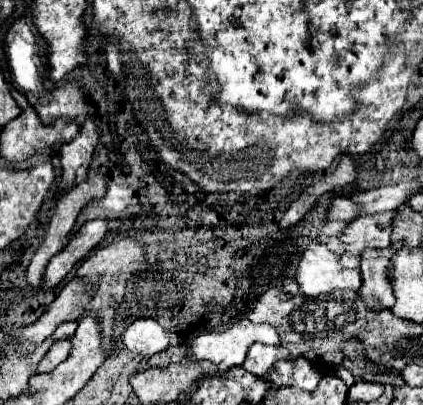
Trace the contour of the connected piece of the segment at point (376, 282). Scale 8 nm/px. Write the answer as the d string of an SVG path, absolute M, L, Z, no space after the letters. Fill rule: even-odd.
M392 244L390 248L368 248L360 256L360 269L362 286L359 292L362 295L372 295L380 308L392 308L394 306L394 292L390 284L390 266L392 256L400 250L400 246Z

